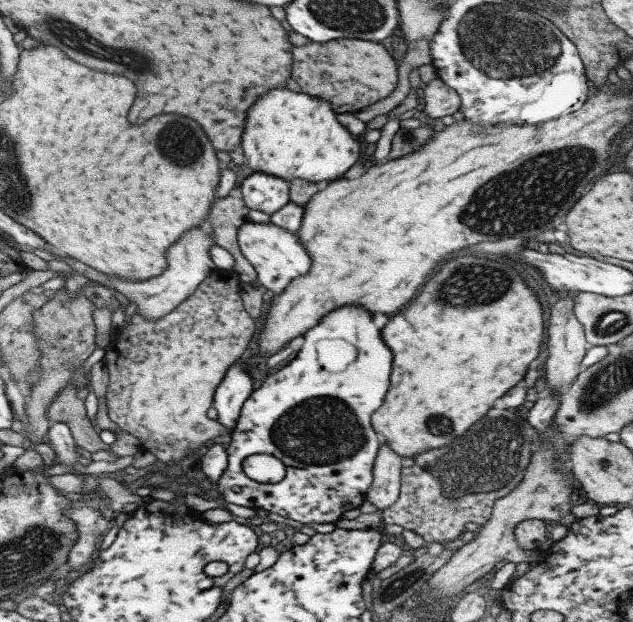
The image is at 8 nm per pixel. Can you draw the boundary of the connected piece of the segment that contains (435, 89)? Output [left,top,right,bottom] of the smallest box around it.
[422,77,459,121]

